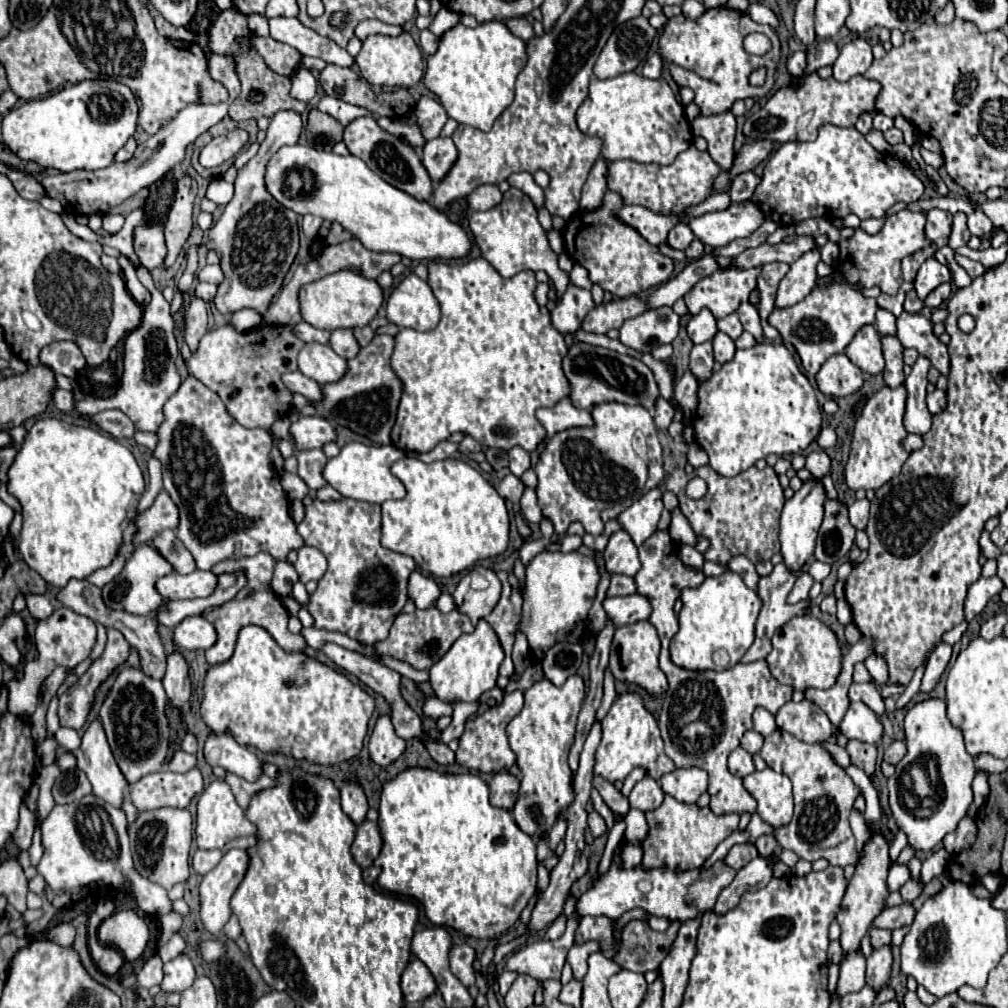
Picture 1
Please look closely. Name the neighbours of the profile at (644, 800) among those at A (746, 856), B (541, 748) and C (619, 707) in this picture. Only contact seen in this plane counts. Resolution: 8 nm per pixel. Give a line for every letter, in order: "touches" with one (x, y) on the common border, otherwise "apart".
A: apart
B: apart
C: touches (652, 778)

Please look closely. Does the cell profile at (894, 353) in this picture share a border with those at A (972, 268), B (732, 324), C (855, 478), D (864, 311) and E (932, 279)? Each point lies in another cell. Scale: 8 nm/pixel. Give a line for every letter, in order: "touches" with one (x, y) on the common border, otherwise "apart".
A: apart
B: apart
C: touches (893, 387)
D: apart
E: apart

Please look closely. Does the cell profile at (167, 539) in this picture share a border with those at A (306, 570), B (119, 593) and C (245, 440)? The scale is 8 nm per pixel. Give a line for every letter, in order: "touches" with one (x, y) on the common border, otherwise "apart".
A: apart
B: touches (162, 555)
C: touches (186, 549)

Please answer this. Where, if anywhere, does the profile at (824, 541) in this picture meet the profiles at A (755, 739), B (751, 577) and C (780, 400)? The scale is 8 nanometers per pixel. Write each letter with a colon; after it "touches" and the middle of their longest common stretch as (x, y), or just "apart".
A: apart
B: apart
C: apart

